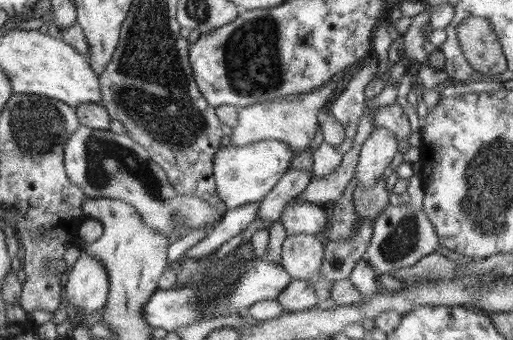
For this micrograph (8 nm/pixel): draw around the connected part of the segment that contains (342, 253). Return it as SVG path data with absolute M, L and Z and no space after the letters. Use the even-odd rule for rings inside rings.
M358 220L358 232L354 238L342 240L341 245L327 244L324 248L324 258L320 273L330 282L348 279L356 262L364 258L373 234L373 222Z

